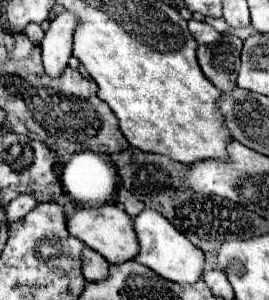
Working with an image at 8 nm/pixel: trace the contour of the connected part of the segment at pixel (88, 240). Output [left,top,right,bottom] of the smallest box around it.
[68,203,138,263]

